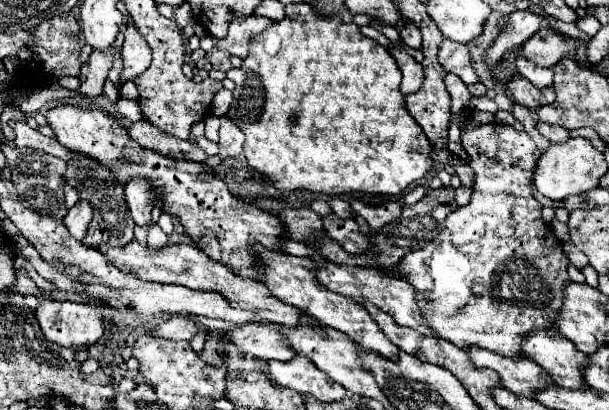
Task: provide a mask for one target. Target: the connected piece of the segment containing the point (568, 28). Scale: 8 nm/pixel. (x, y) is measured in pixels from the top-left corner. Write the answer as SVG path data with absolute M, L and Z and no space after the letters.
M549 17L549 23L556 29L559 29L561 32L569 35L571 38L580 39L584 43L588 43L589 40L592 38L585 32L579 30L579 28L575 24L571 23L564 23L555 19L554 17Z

